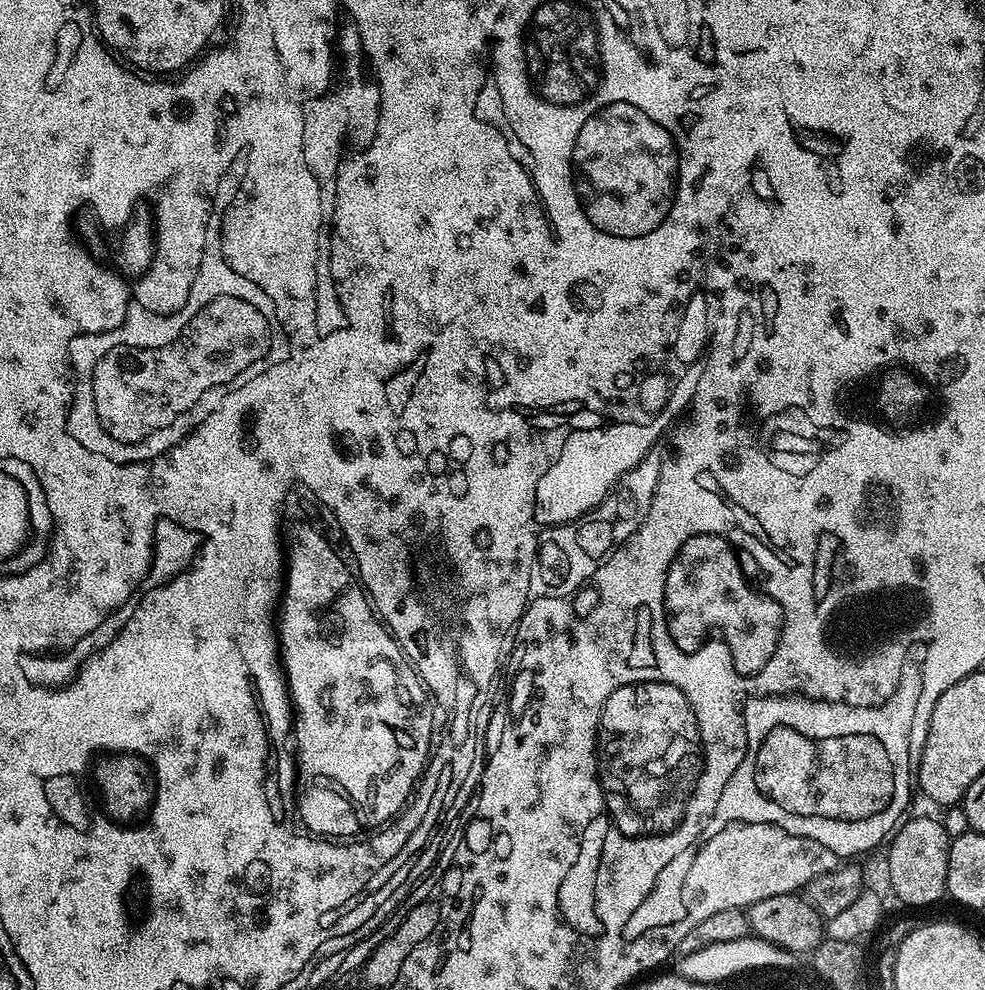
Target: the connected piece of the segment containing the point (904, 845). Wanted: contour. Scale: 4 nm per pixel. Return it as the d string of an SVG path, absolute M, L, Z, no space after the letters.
M916 816L913 820L907 820L895 829L887 845L888 884L902 903L920 908L923 904L936 904L940 899L945 899L952 840L939 819Z

